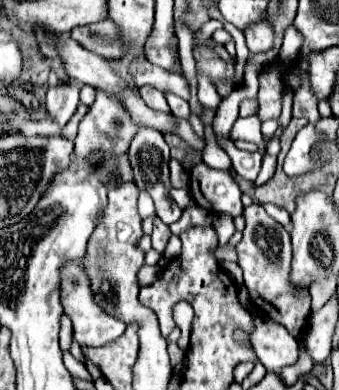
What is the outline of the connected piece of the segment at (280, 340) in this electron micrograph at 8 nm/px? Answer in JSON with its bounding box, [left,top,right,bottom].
[250,315,298,373]

